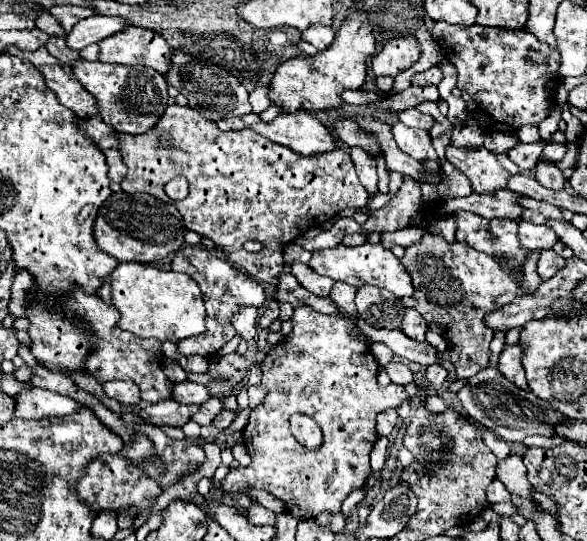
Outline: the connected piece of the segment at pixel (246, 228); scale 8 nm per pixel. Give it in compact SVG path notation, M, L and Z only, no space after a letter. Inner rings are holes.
M171 104L159 118L157 126L151 128L147 134L117 134L117 138L121 142L119 150L123 154L123 162L129 168L127 178L121 182L121 190L125 194L147 192L161 202L173 202L165 194L163 186L175 176L185 176L189 182L189 196L173 204L181 212L185 228L201 236L209 236L217 246L225 248L225 258L229 262L233 262L237 268L241 268L259 282L269 282L283 272L281 248L285 244L293 242L309 228L331 220L335 214L347 208L363 208L369 202L369 194L355 174L351 156L343 150L337 148L327 154L305 158L285 146L277 146L277 142L271 142L269 138L257 134L251 128L237 132L221 132L215 122L203 118L201 114L197 114L197 110L189 106ZM247 240L257 240L265 248L261 252L245 252L243 244Z

